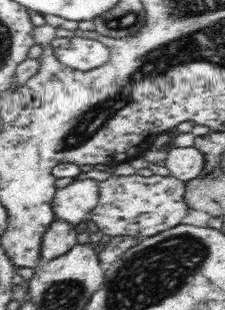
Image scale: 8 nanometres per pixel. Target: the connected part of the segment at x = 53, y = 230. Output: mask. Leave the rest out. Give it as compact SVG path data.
M55 219L49 225L41 241L42 263L56 259L56 257L62 257L70 249L74 249L77 245L76 236L76 229L72 225Z

